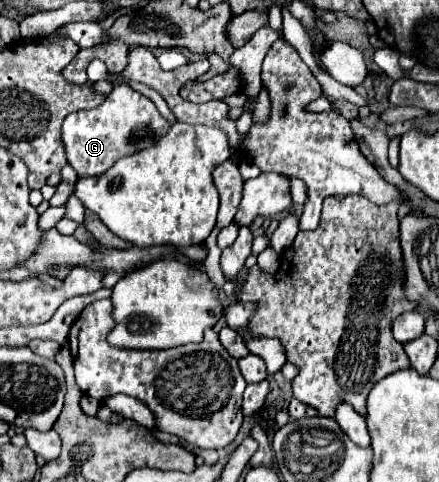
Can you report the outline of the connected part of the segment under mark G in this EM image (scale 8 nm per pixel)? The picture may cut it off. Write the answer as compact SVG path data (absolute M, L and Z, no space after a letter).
M115 85L113 93L99 109L75 111L63 123L63 143L69 165L77 171L77 177L95 177L105 173L113 161L125 155L133 155L151 147L159 137L169 131L171 123L161 117L151 99L133 91L129 85Z

